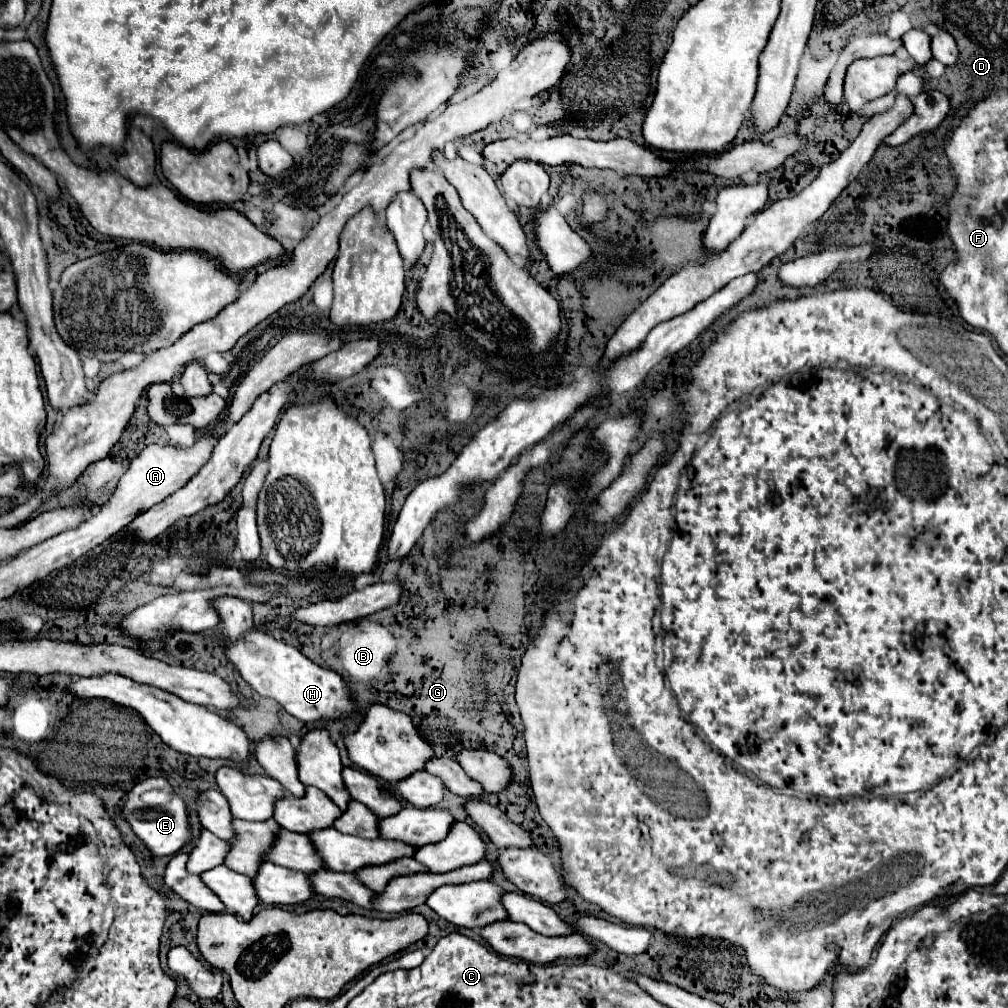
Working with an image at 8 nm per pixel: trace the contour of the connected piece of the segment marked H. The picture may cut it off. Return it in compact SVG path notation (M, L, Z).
M233 595L217 597L213 603L221 617L221 635L225 639L225 655L241 673L241 677L263 697L275 699L283 709L303 723L323 719L323 717L343 717L355 711L349 691L339 673L323 669L307 659L295 647L277 641L275 637L261 633L253 621L253 609L249 601L237 599Z

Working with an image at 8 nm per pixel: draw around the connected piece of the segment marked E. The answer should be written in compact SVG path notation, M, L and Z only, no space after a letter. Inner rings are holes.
M147 777L129 789L121 815L153 855L175 855L191 839L185 803L173 793L169 781L163 777Z

